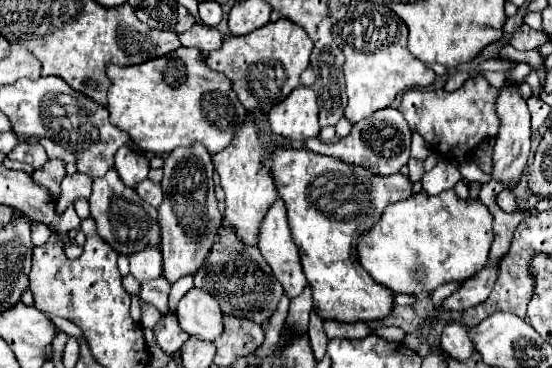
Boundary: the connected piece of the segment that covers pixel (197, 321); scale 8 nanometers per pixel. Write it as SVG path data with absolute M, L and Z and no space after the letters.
M191 288L177 306L179 326L199 340L215 340L223 332L223 314L217 300L199 288Z

